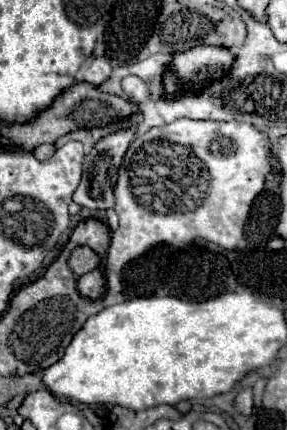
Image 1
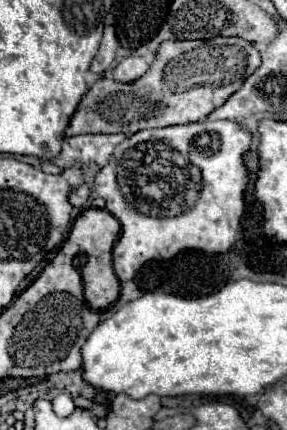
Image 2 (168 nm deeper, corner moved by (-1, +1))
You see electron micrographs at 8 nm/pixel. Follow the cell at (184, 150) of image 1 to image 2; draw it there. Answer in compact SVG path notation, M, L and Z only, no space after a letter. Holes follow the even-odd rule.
M196 121L196 123L188 123L188 125L174 125L174 127L162 127L162 129L146 129L146 131L138 131L130 137L126 137L120 145L116 145L112 159L98 171L96 175L96 193L106 201L106 211L110 211L122 225L122 235L118 239L118 243L114 245L114 271L116 277L120 281L130 281L136 271L142 267L142 263L146 261L168 261L172 259L178 251L184 249L200 249L206 253L226 253L230 251L230 247L236 243L236 235L240 229L240 217L244 213L244 189L248 185L248 171L244 167L242 155L250 149L250 131L240 125L240 123L232 123L232 121Z

